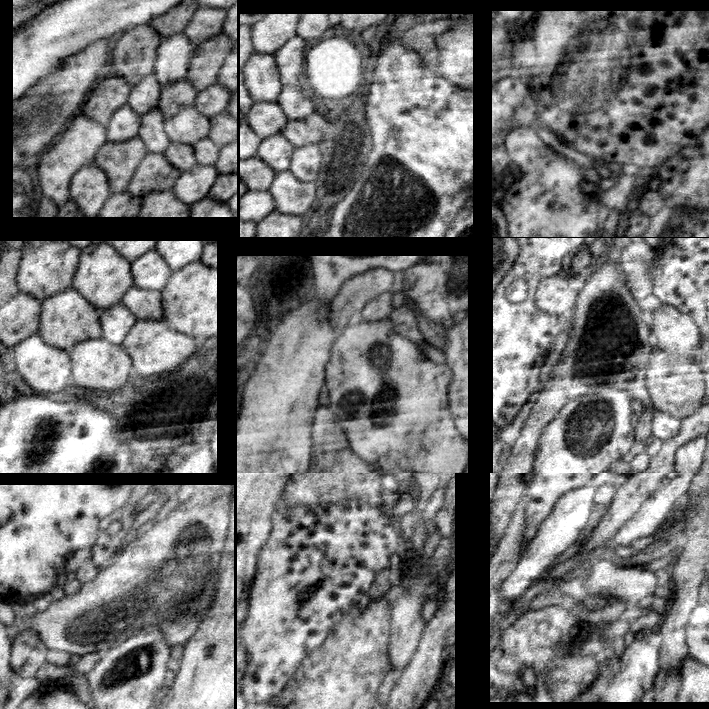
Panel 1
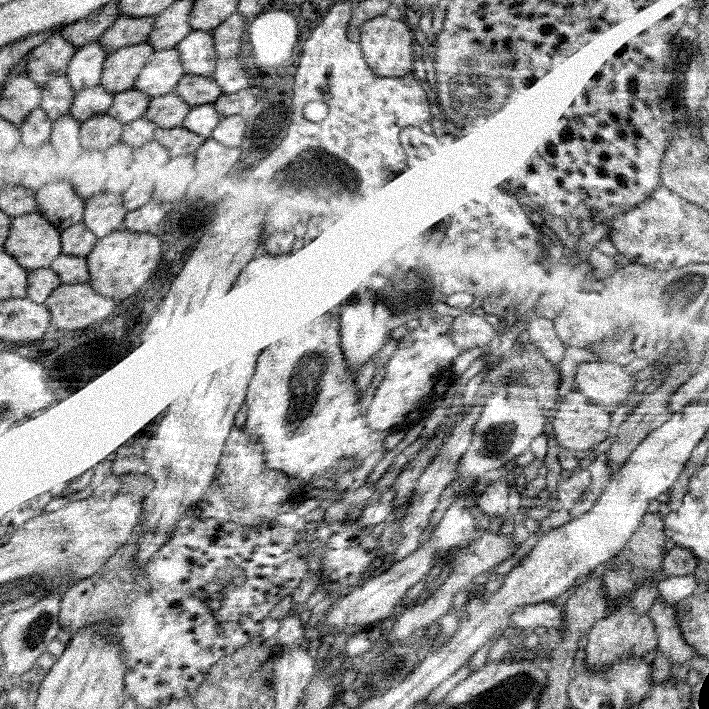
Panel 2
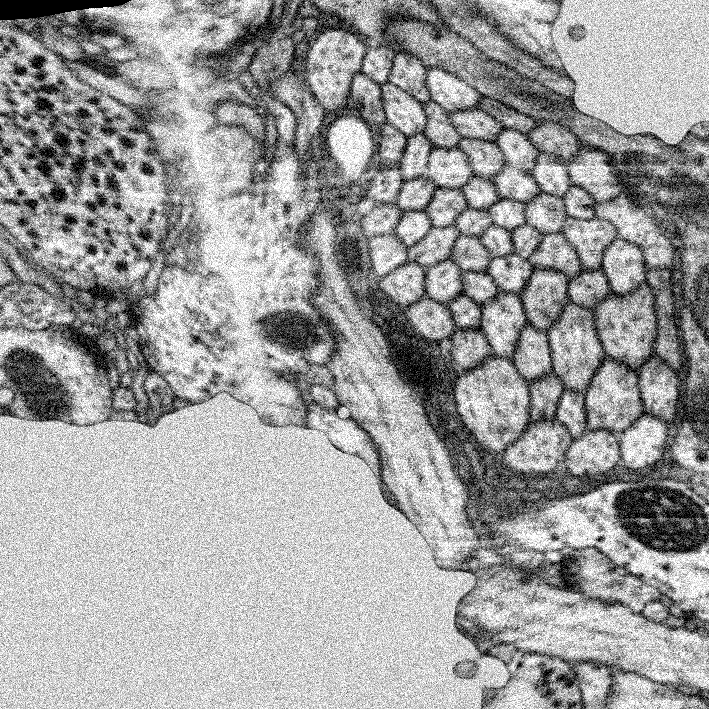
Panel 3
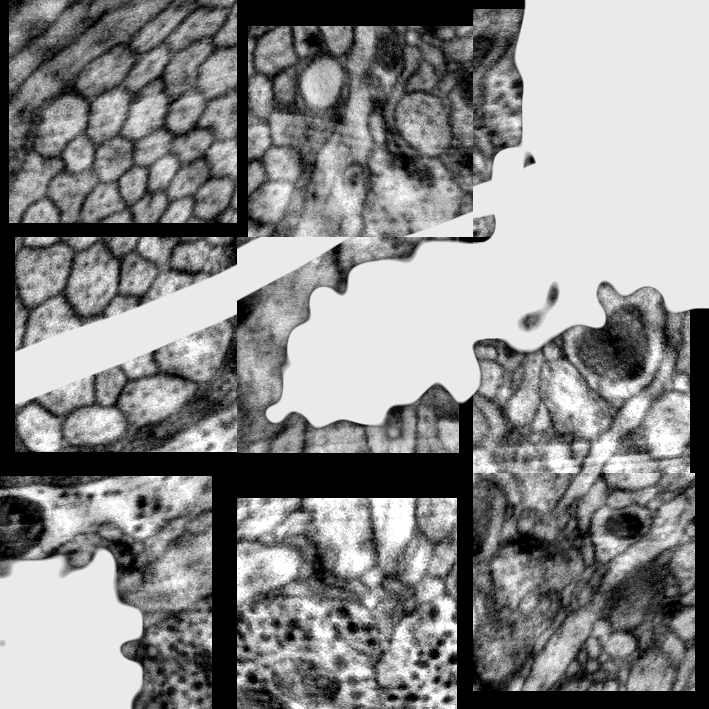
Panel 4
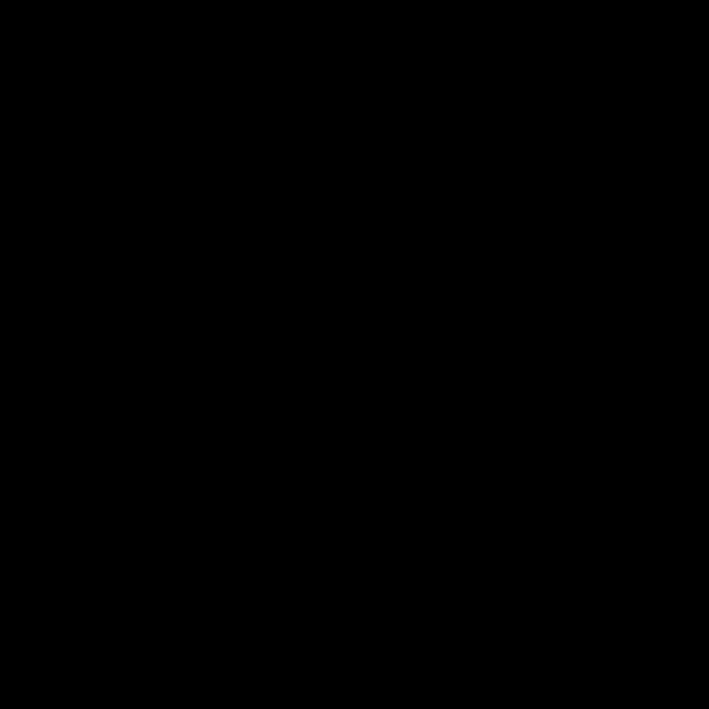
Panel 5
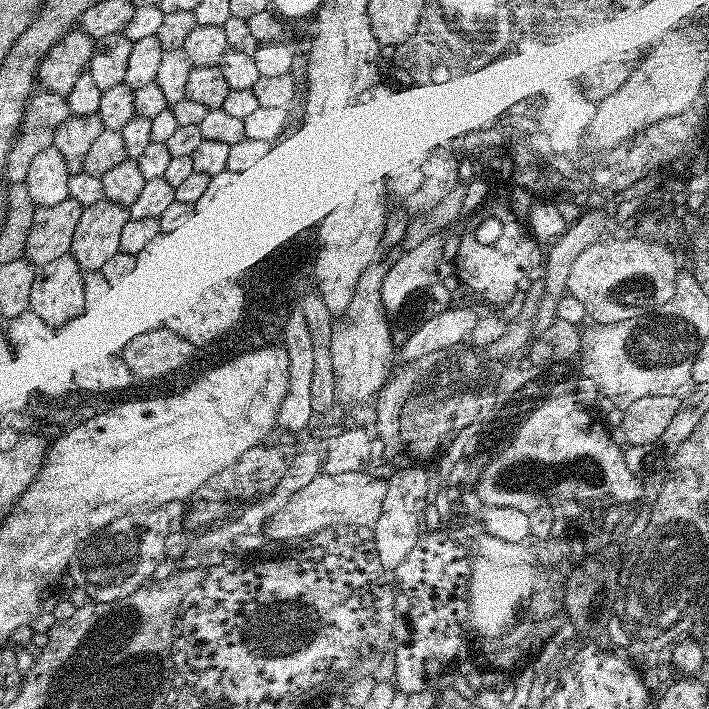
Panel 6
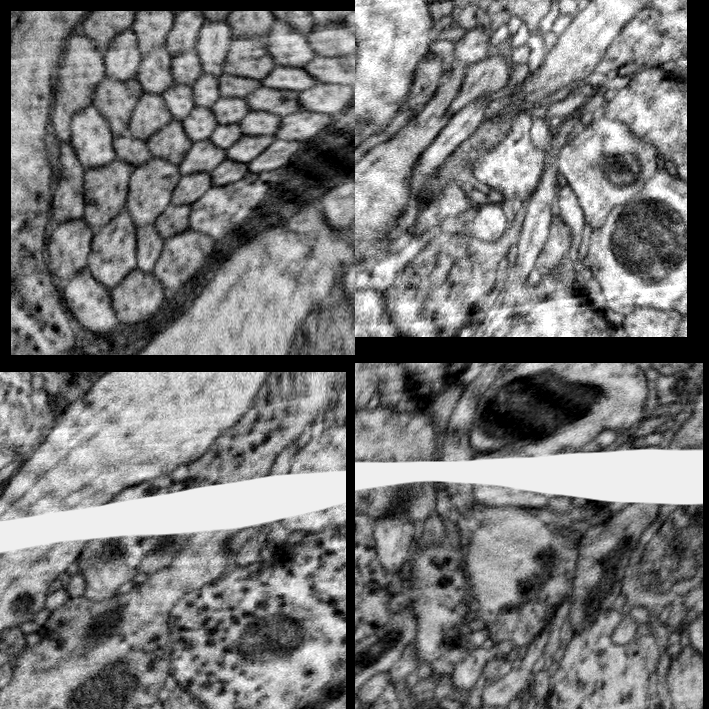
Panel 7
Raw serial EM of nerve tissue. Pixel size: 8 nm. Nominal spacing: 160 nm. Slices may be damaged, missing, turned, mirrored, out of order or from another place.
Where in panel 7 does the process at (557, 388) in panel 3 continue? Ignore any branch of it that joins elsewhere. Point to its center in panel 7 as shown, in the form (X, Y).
(173, 220)

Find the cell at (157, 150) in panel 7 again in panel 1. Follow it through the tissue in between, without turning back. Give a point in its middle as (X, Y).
(159, 211)

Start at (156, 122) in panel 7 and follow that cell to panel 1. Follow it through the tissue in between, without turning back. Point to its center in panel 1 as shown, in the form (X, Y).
(155, 173)

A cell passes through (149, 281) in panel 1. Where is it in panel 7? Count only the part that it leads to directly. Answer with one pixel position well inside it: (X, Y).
(189, 189)

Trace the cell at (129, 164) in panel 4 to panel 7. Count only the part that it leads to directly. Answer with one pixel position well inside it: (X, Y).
(153, 75)

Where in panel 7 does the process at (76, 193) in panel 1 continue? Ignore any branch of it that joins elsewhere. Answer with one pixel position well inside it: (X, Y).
(91, 145)

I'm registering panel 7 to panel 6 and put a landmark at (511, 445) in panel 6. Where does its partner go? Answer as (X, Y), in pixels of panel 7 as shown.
(530, 374)

